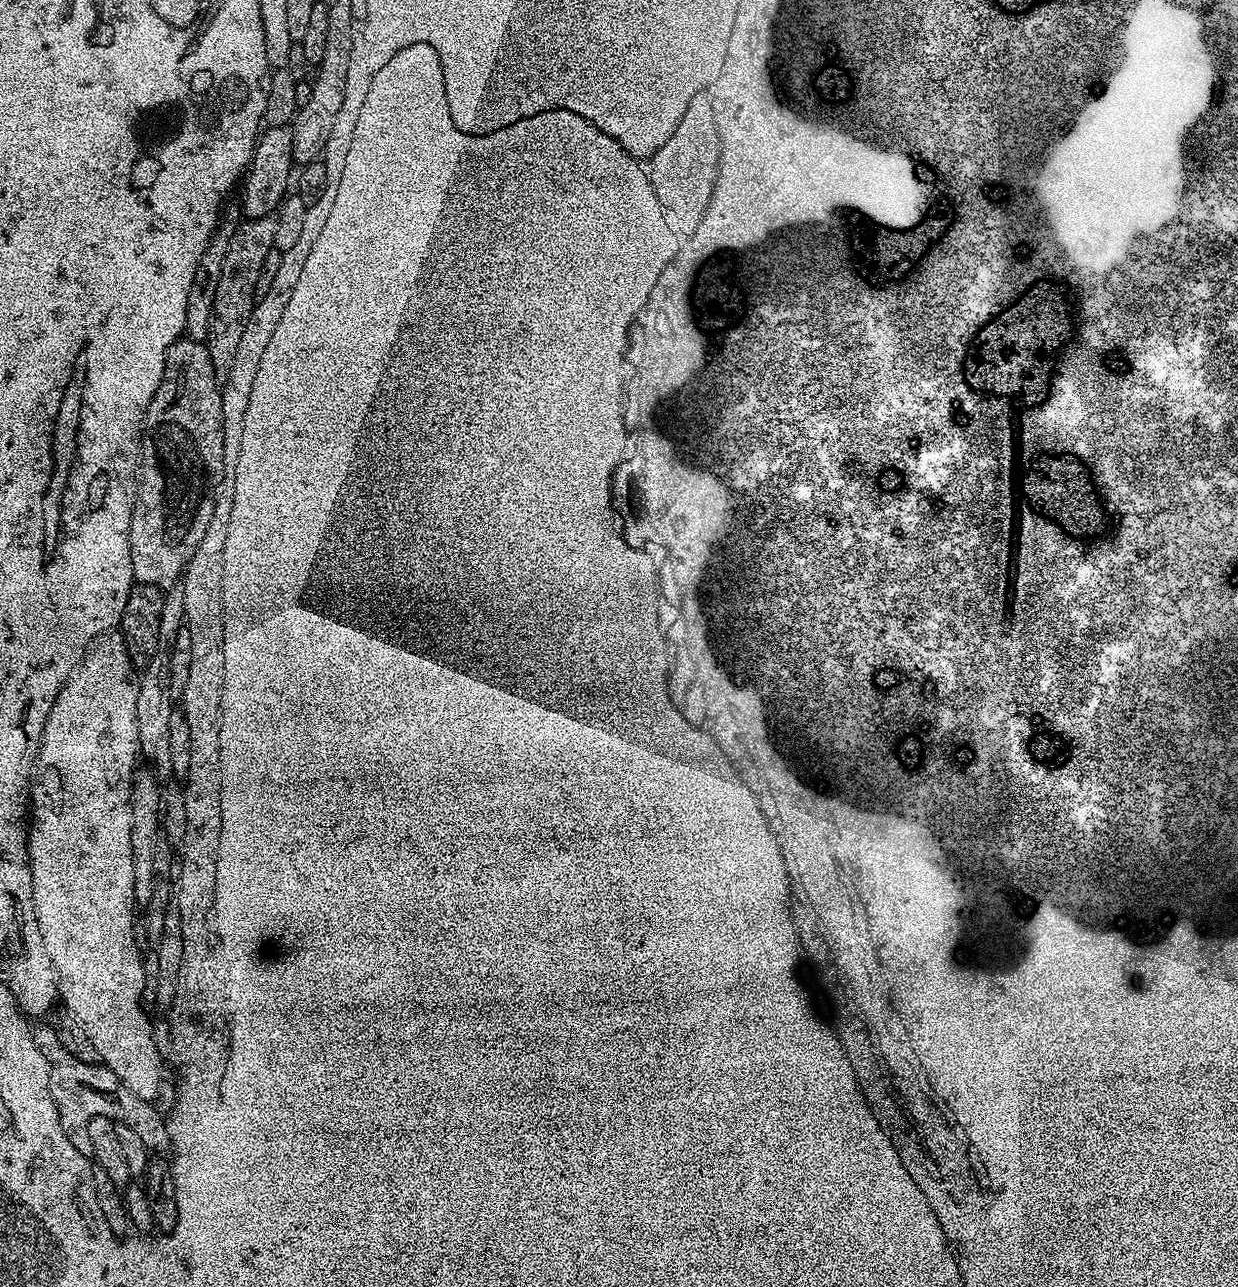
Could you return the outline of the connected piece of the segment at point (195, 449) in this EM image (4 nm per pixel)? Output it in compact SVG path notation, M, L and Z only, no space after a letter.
M181 338L175 340L166 354L164 377L150 402L144 415L144 427L140 437L140 471L136 477L136 501L130 522L130 562L135 583L149 584L161 590L172 590L181 583L184 570L187 568L194 550L202 542L206 530L210 526L210 518L214 514L214 504L217 491L224 480L224 435L222 434L223 398L221 396L221 381L218 379L215 366L211 364L210 354L205 341Z

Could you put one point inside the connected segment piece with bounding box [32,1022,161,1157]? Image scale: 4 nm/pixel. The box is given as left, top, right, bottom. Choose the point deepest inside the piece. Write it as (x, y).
(81, 1090)

